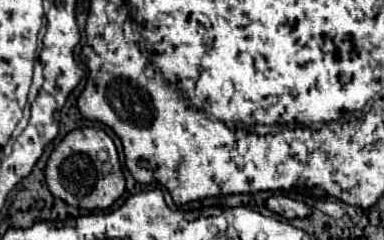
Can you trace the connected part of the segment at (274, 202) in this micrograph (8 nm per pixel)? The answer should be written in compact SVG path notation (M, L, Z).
M281 194L269 196L267 202L265 202L265 206L267 206L271 212L275 212L275 214L287 218L287 220L291 220L291 218L305 218L305 216L311 214L311 210L309 210L307 204L297 202L297 200L291 200L291 198L281 196Z

